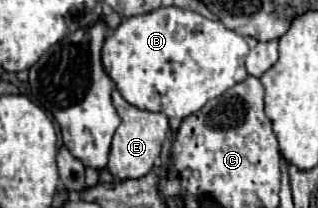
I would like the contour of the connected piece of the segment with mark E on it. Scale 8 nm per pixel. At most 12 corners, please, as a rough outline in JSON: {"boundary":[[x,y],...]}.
{"boundary":[[117,89],[121,125],[107,169],[139,179],[161,153],[169,133],[163,113],[129,105]]}

